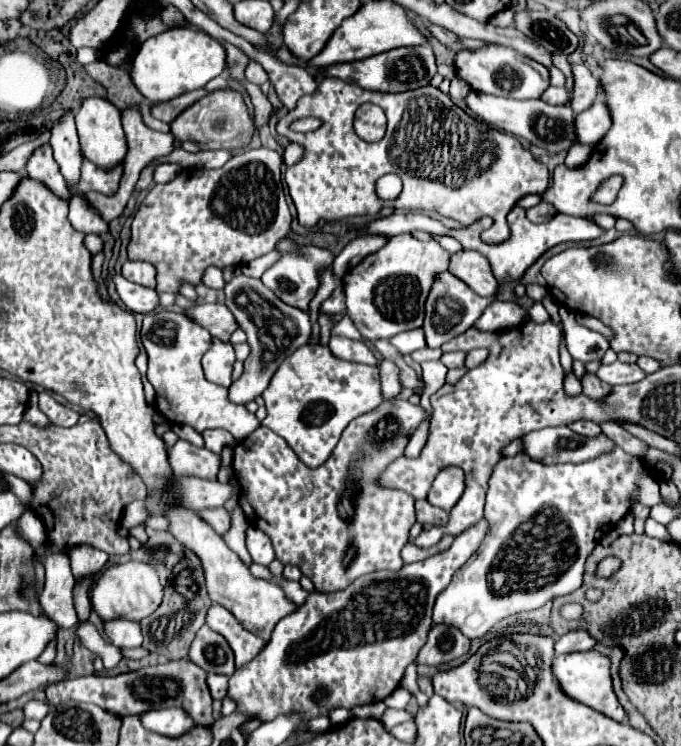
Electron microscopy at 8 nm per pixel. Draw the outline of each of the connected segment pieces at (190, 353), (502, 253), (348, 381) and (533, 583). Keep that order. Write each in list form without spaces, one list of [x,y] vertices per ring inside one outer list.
[[[158,309],[144,315],[140,339],[148,353],[146,379],[156,391],[156,411],[166,421],[170,421],[172,425],[190,425],[198,433],[206,429],[226,429],[238,441],[260,427],[260,421],[254,413],[250,413],[242,405],[234,405],[228,401],[228,389],[206,381],[200,361],[212,345],[212,335],[204,327],[196,325],[182,313]]]
[[[516,205],[510,213],[508,213],[508,227],[510,227],[510,237],[508,241],[502,241],[502,245],[488,245],[480,239],[480,231],[488,229],[490,221],[488,219],[480,219],[470,227],[464,227],[460,231],[460,235],[476,235],[476,243],[480,243],[480,247],[484,247],[484,251],[492,251],[492,263],[496,269],[496,277],[500,283],[510,281],[510,279],[520,279],[524,275],[524,271],[528,269],[528,265],[532,265],[544,251],[548,251],[550,247],[558,245],[558,243],[568,243],[568,241],[590,241],[602,235],[602,227],[596,225],[594,221],[582,219],[582,217],[572,217],[572,215],[564,215],[564,213],[556,213],[550,221],[546,223],[530,223],[524,209],[520,205]]]
[[[302,345],[282,361],[262,399],[268,409],[262,425],[284,437],[304,465],[314,469],[330,457],[338,437],[354,417],[382,403],[378,367],[338,359],[328,345]]]
[[[616,447],[610,455],[602,455],[600,459],[594,461],[586,461],[580,465],[574,463],[560,463],[560,465],[544,465],[540,461],[532,461],[526,453],[518,453],[514,457],[504,457],[496,467],[494,473],[490,477],[490,489],[486,495],[486,509],[484,509],[484,519],[488,521],[488,533],[484,537],[484,541],[480,543],[478,551],[460,567],[460,571],[454,573],[450,585],[438,595],[436,605],[434,605],[434,623],[448,623],[448,625],[456,625],[462,629],[462,633],[466,633],[466,637],[474,639],[474,637],[484,637],[498,621],[502,621],[504,617],[522,613],[522,611],[534,611],[540,609],[542,605],[546,605],[548,601],[554,601],[556,597],[564,597],[572,591],[576,591],[582,585],[582,575],[584,575],[584,563],[586,557],[592,553],[592,549],[596,547],[596,543],[600,541],[600,537],[604,533],[608,533],[612,527],[616,527],[616,523],[624,517],[624,513],[630,509],[630,499],[632,495],[638,493],[638,501],[652,507],[656,503],[660,503],[660,485],[658,485],[658,477],[644,473],[642,469],[642,461],[624,453],[620,447]]]

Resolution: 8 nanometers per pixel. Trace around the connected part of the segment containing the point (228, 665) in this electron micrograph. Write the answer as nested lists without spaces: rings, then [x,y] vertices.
[[[204,625],[196,633],[196,639],[190,647],[190,661],[208,673],[220,673],[220,675],[228,675],[228,677],[236,669],[234,653],[232,653],[230,645],[224,641],[224,637],[220,637],[212,629],[208,629],[208,625]]]

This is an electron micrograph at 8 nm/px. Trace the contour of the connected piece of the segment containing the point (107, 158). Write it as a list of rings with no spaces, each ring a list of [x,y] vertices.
[[[100,97],[86,99],[76,113],[76,131],[78,131],[80,151],[84,159],[92,161],[96,167],[104,171],[114,169],[116,165],[122,165],[124,153],[128,151],[128,147],[126,147],[122,123],[120,123],[120,111],[110,101],[104,101]]]

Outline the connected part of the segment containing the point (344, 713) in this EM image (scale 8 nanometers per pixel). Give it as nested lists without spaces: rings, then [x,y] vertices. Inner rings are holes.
[[[336,709],[336,711],[330,713],[330,723],[332,723],[332,727],[342,727],[342,725],[346,725],[352,717],[354,717],[354,715],[352,715],[348,709]]]

